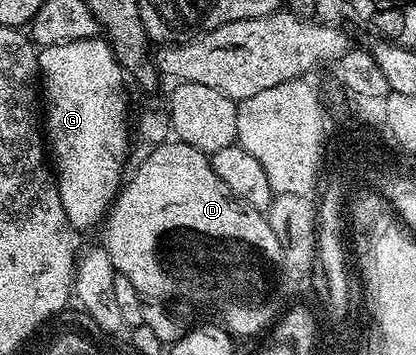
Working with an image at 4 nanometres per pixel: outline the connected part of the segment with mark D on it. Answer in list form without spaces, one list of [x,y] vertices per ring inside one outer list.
[[[178,141],[158,144],[148,151],[151,152],[140,161],[139,168],[132,175],[130,172],[129,178],[120,186],[119,194],[107,212],[101,239],[116,272],[129,277],[140,295],[151,301],[163,301],[163,283],[167,283],[167,279],[159,275],[159,267],[155,267],[155,259],[151,259],[151,243],[155,243],[155,235],[159,235],[163,227],[175,227],[175,223],[183,223],[183,227],[199,227],[199,231],[211,231],[211,235],[239,235],[239,239],[251,239],[251,243],[259,243],[259,247],[263,247],[263,251],[267,251],[271,259],[275,259],[275,255],[283,255],[281,241],[277,241],[273,229],[269,229],[266,214],[242,203],[231,192],[229,185],[225,185],[225,181],[221,181],[221,177],[213,173],[208,152]]]

